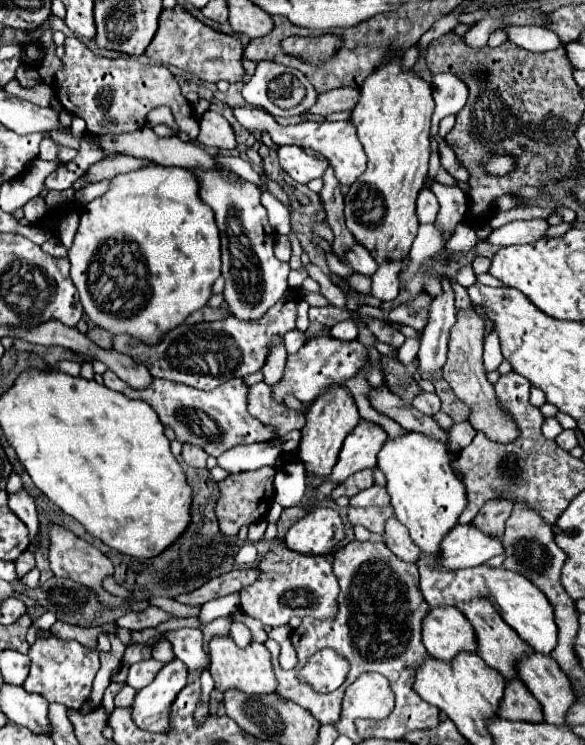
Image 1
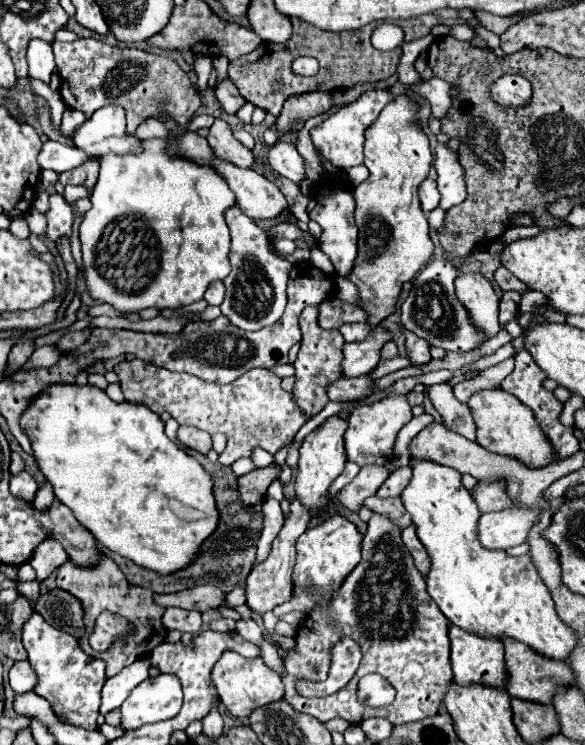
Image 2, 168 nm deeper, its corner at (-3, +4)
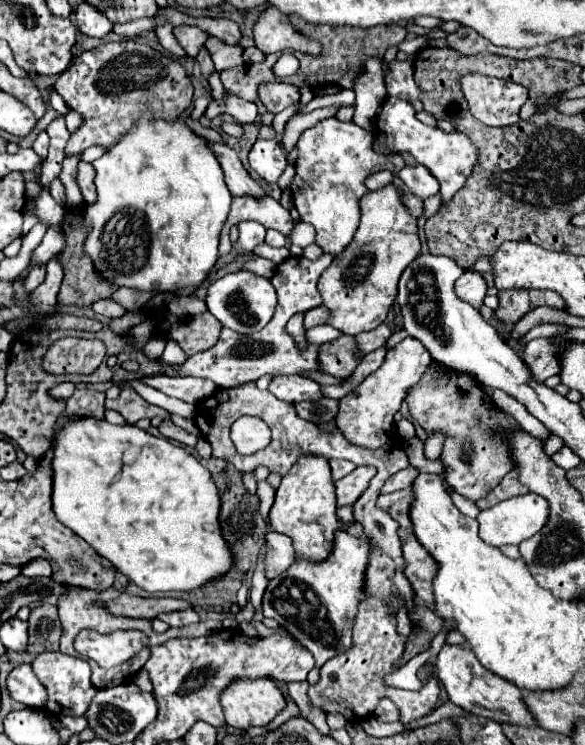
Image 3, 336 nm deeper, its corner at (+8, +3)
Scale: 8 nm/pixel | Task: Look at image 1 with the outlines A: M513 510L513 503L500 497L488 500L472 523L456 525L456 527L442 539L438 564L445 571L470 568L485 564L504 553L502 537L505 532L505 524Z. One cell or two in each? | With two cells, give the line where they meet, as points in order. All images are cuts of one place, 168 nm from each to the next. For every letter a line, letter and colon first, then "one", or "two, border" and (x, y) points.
A: two, border (472, 523), (485, 533), (501, 537)

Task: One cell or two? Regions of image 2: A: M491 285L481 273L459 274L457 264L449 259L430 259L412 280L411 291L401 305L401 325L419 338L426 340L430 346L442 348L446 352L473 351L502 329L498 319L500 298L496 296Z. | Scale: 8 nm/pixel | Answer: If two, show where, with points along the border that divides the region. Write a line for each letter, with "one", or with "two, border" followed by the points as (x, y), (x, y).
A: two, border (459, 274), (453, 281), (454, 294), (466, 310), (469, 321), (486, 338)

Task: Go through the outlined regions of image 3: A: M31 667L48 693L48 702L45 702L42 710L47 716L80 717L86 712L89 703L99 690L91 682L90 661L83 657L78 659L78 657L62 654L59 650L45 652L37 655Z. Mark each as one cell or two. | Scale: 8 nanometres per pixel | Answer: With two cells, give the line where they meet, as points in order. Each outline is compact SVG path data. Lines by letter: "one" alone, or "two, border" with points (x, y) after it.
A: one

